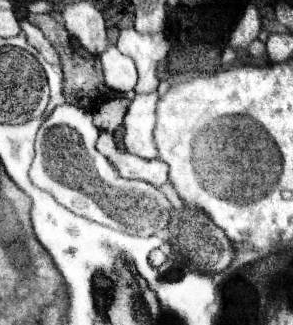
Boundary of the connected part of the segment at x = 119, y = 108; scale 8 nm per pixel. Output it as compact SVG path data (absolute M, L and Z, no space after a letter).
M117 98L117 100L109 100L109 102L101 104L93 112L93 124L99 130L105 130L105 132L113 134L121 126L123 116L127 112L127 106L129 106L129 102L125 98Z

